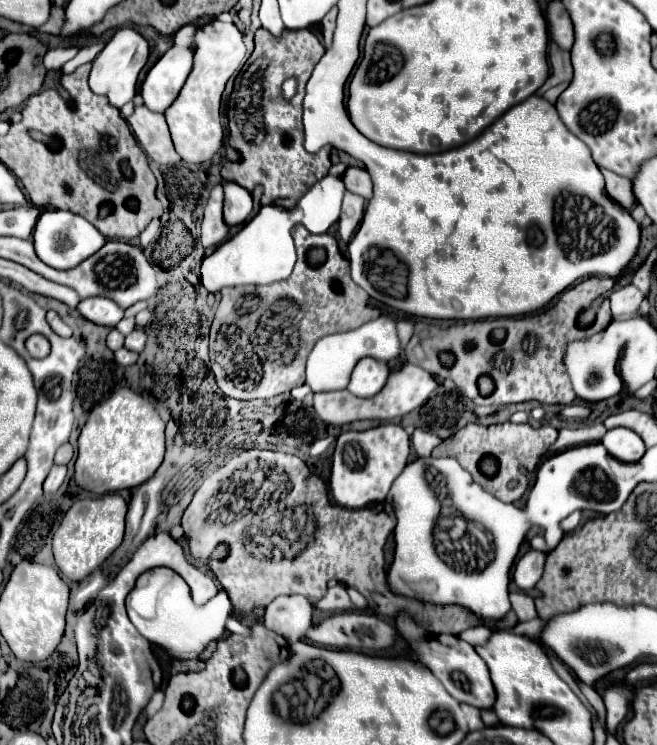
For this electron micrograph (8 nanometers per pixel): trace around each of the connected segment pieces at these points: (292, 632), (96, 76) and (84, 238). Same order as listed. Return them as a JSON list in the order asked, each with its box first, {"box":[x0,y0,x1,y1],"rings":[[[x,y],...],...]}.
[{"box":[264,596,314,640],"rings":[[[278,596],[266,606],[264,626],[286,640],[304,640],[312,626],[314,604],[304,596]]]},{"box":[90,28,148,108],"rings":[[[120,28],[110,42],[104,46],[104,50],[96,56],[96,60],[92,62],[92,70],[90,70],[90,90],[94,94],[106,96],[108,102],[114,108],[124,106],[126,102],[130,102],[136,94],[136,84],[138,84],[138,74],[144,68],[148,60],[148,42],[132,28]]]},{"box":[34,210,106,270],"rings":[[[44,210],[34,228],[34,252],[50,268],[70,270],[104,246],[106,238],[86,218],[66,210]]]}]

